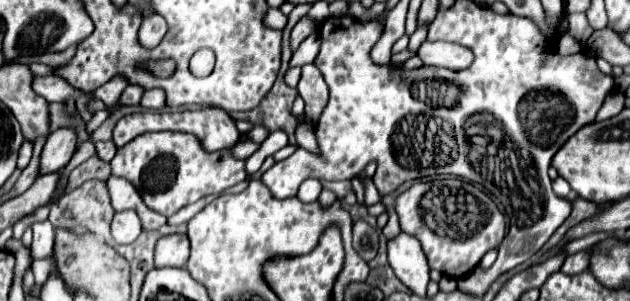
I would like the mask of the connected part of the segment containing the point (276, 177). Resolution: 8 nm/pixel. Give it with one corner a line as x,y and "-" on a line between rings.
297,146
287,160
275,162
267,172
263,172
261,182
267,184
275,198
291,198
307,178
311,178
311,152

